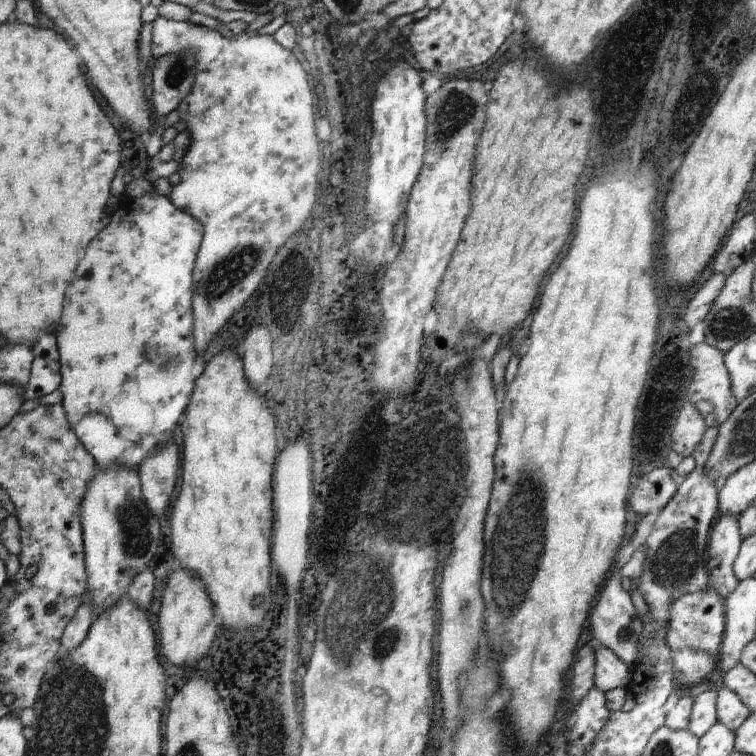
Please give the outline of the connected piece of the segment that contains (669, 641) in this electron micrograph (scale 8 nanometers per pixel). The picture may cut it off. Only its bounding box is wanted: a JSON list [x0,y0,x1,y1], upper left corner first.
[666,588,726,660]

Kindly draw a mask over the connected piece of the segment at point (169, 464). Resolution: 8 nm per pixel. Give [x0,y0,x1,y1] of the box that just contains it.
[137,438,180,518]

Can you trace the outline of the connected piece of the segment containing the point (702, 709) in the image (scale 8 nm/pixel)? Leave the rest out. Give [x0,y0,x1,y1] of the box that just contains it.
[688,690,718,738]

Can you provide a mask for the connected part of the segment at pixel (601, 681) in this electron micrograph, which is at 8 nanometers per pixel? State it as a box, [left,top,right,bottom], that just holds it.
[594,641,628,692]

